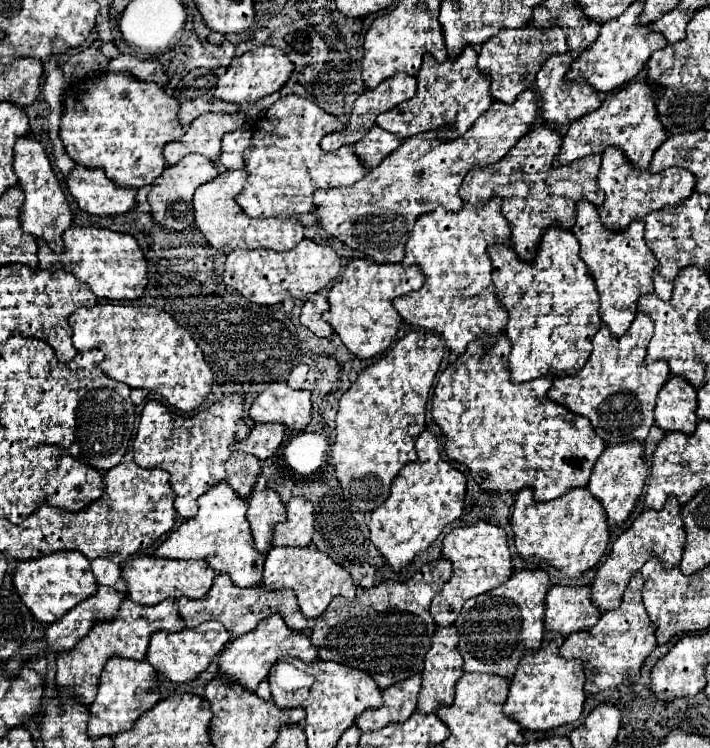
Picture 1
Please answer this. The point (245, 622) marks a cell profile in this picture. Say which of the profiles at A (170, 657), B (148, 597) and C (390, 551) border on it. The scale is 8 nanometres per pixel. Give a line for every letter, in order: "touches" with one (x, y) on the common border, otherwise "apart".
A: touches (213, 620)
B: touches (203, 596)
C: apart

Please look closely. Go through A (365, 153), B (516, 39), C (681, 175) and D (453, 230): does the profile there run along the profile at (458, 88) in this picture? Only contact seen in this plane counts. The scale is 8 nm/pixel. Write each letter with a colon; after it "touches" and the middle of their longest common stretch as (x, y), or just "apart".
A: touches (388, 131)
B: touches (485, 75)
C: apart
D: apart

